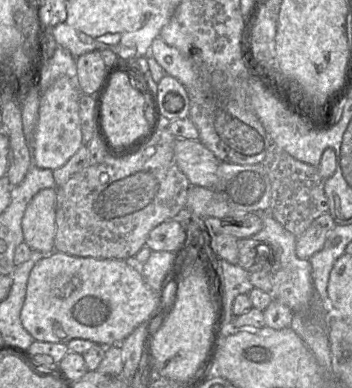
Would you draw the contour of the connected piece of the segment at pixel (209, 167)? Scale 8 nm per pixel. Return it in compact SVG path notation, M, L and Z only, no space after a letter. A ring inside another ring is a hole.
M176 138L174 156L191 186L214 188L218 182L219 160L200 141Z

